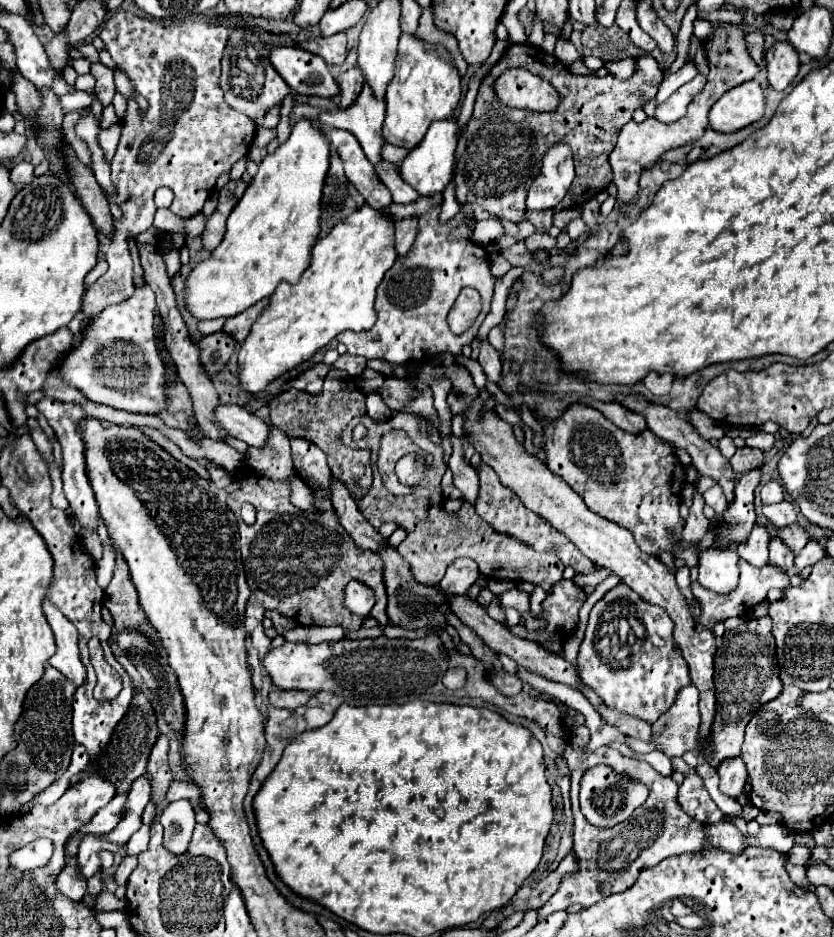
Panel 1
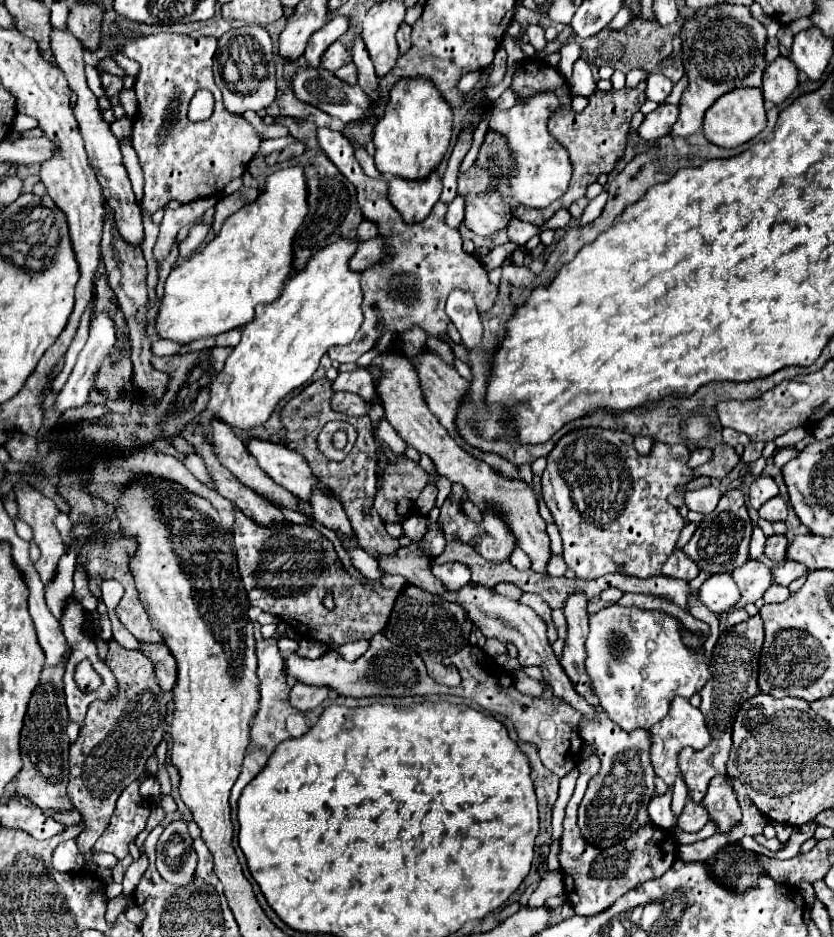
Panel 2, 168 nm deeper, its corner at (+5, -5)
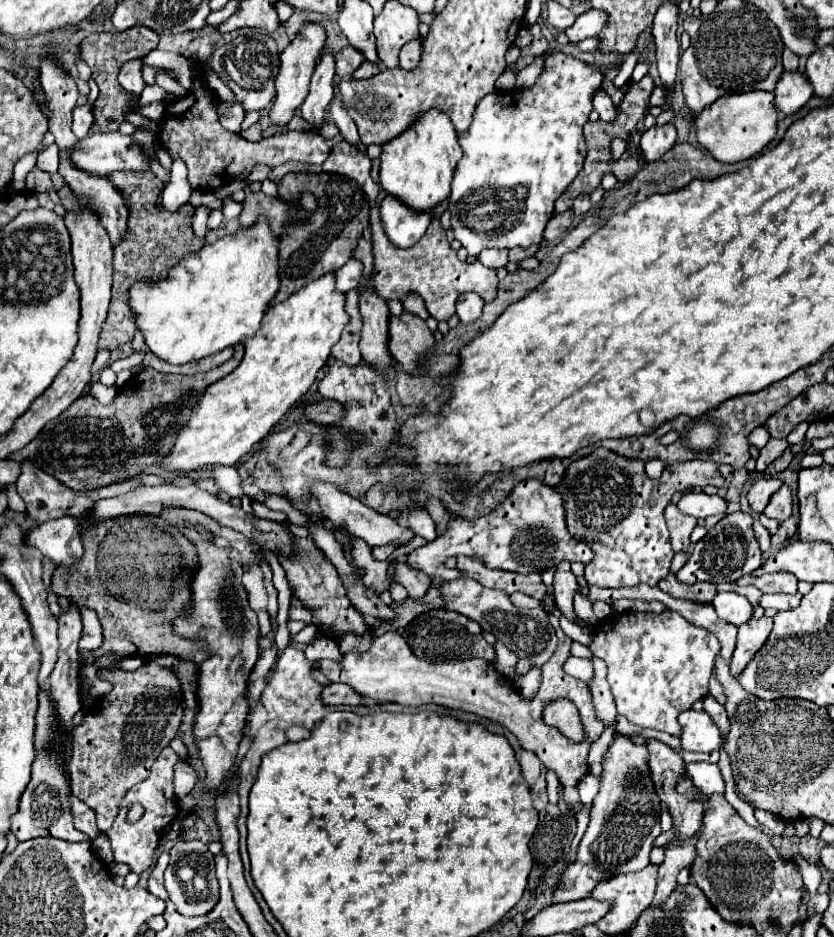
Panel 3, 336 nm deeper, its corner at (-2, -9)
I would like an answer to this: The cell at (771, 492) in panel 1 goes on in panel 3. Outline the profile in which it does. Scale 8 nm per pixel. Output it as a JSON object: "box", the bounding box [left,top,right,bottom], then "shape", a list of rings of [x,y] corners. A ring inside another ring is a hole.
{"box":[746,477,782,513],"shape":[[[760,477],[752,483],[752,487],[746,493],[748,505],[752,511],[762,513],[766,503],[770,501],[770,495],[782,487],[782,481],[778,477]]]}

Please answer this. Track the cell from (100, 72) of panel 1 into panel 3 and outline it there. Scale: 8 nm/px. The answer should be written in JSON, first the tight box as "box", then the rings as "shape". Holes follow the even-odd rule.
{"box":[118,59,144,95],"shape":[[[134,59],[134,61],[128,61],[122,65],[120,69],[120,75],[118,75],[118,81],[120,85],[134,93],[134,95],[140,95],[140,91],[144,89],[144,79],[142,79],[142,67],[144,67],[144,61],[142,59]]]}

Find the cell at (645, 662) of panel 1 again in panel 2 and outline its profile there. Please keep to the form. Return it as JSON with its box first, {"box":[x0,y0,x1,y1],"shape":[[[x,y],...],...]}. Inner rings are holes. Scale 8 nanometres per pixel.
{"box":[585,605,709,731],"shape":[[[613,605],[591,615],[589,627],[591,631],[585,641],[585,669],[591,679],[591,691],[599,697],[599,705],[603,707],[607,717],[625,731],[653,727],[667,715],[669,705],[677,695],[689,699],[709,679],[709,669],[705,665],[703,651],[691,651],[681,643],[681,625],[675,617],[667,615],[665,611],[647,611],[639,607]]]}

